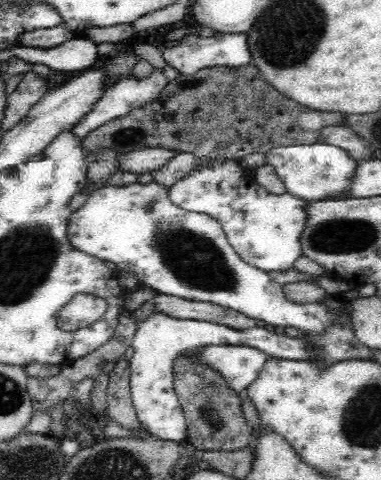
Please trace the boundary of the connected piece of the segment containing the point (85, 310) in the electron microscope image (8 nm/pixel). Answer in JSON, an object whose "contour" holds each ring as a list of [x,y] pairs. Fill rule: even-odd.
{"contour":[[[77,294],[61,312],[59,312],[59,330],[77,332],[95,324],[107,312],[107,302],[99,296]]]}

